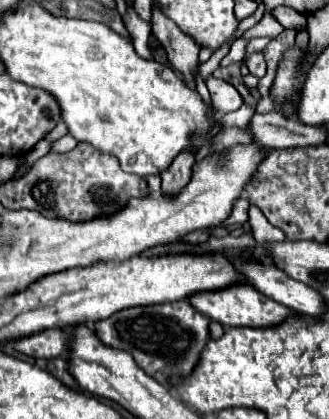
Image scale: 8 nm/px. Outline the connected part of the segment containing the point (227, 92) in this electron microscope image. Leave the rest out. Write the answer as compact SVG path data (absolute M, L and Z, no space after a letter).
M210 77L206 81L206 87L212 95L212 105L216 109L218 115L226 115L230 111L238 111L242 107L242 97L240 93L224 79L216 79L216 77Z

